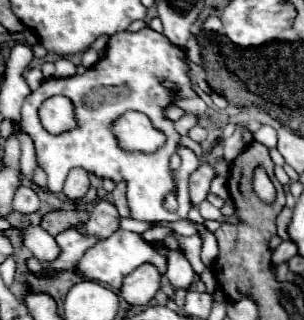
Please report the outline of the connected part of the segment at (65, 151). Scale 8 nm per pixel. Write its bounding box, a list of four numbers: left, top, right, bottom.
[23,26,199,220]

